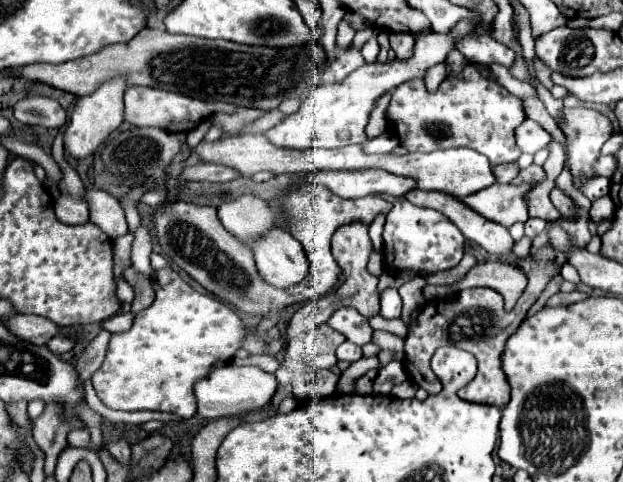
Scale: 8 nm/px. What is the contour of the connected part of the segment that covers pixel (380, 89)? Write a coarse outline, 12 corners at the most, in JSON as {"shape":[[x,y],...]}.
{"shape":[[416,38],[408,60],[364,64],[320,84],[266,132],[282,148],[364,142],[376,100],[446,62],[456,38]]}

